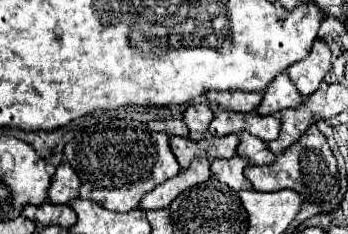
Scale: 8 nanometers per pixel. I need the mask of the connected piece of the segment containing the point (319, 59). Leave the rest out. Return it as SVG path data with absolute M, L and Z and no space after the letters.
M316 39L312 43L308 57L288 67L288 77L294 81L294 85L302 95L310 95L320 87L328 71L330 71L330 47L326 45L326 41Z

